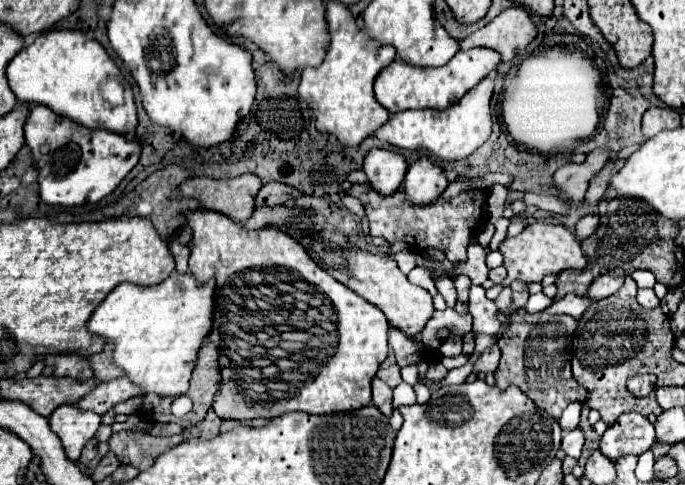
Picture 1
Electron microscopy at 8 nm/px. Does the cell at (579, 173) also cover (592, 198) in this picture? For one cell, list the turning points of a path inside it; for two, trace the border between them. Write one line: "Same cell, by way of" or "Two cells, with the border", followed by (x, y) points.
Two cells, with the border (583, 203), (585, 194), (587, 193), (587, 188), (589, 187), (589, 182), (603, 169), (603, 166), (605, 166), (605, 164), (611, 160)

